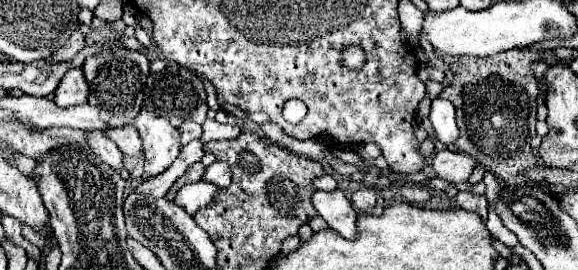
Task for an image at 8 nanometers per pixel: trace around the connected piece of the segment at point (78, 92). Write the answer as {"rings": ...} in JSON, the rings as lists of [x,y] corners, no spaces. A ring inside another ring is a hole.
{"rings":[[[72,67],[66,71],[66,75],[54,91],[54,101],[58,103],[58,107],[88,103],[88,85],[80,67]]]}

